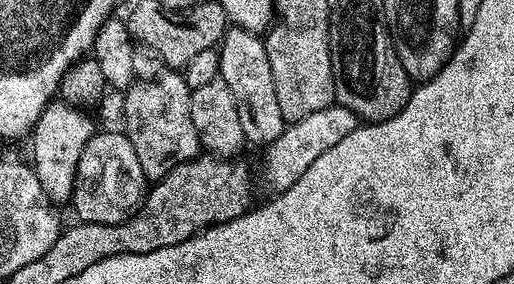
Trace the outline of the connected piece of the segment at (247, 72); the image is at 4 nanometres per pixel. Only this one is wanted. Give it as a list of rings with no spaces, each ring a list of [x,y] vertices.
[[[229,26],[225,29],[224,36],[219,41],[219,66],[217,67],[219,78],[227,82],[227,90],[235,98],[235,110],[239,110],[239,126],[243,126],[243,134],[250,145],[264,146],[277,138],[285,129],[287,121],[279,110],[279,101],[275,98],[275,82],[271,82],[271,64],[267,62],[267,50],[265,41],[256,32],[248,32],[246,28]]]

